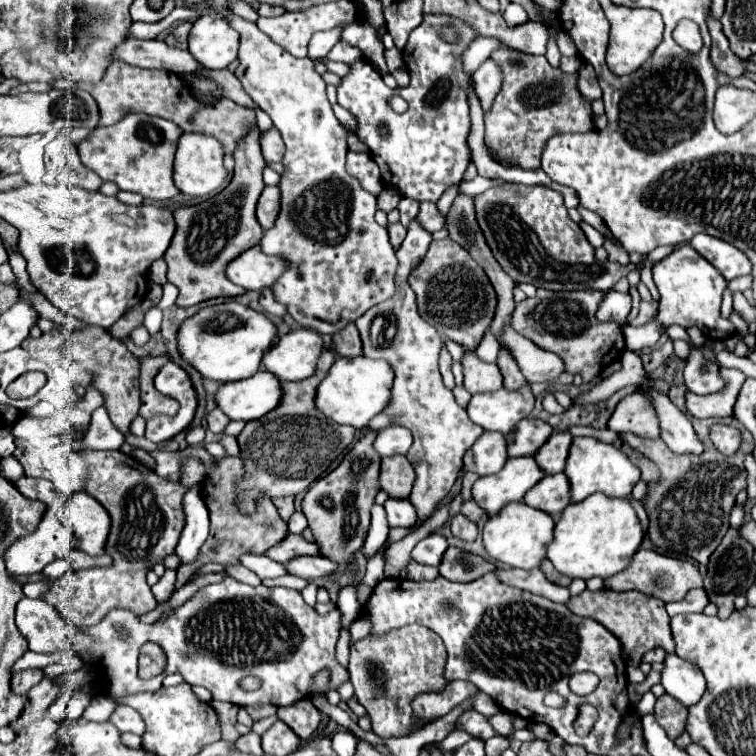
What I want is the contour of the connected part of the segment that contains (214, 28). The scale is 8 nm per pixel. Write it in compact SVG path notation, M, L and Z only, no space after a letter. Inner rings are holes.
M202 15L188 35L188 51L204 69L224 69L236 59L238 33L216 15Z

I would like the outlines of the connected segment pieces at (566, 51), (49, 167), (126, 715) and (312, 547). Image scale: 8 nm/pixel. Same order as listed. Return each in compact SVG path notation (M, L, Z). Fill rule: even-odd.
M561 31L555 36L555 39L560 52L564 56L573 56L577 54L576 46L568 33Z
M56 135L48 145L44 153L44 163L46 163L46 183L52 183L54 179L64 179L70 185L76 185L80 189L96 193L102 187L102 179L86 169L80 163L80 157L76 153L76 145L64 137Z
M122 705L120 709L116 709L112 713L110 723L122 733L124 731L130 731L130 733L136 733L136 735L144 733L144 721L142 721L140 713L136 713L132 707L126 707L126 705Z
M288 533L280 543L276 543L272 549L268 549L264 555L268 555L270 559L274 559L278 563L286 563L298 555L318 555L318 545L308 543L302 535Z

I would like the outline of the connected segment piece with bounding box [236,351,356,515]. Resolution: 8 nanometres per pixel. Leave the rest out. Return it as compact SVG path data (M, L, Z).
M322 351L314 375L304 381L282 385L280 405L266 413L262 419L248 421L238 435L240 459L244 461L244 477L236 483L236 507L240 513L252 515L254 505L262 495L274 499L306 491L328 471L332 461L354 443L356 431L352 427L342 427L334 421L328 421L328 417L316 413L314 407L316 385L328 375L332 363L334 355L330 351Z

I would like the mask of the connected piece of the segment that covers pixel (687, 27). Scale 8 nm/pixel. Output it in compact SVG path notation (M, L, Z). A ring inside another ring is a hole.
M688 19L680 21L678 27L674 29L674 41L676 41L680 47L688 49L690 53L700 51L700 47L702 47L702 37L700 37L698 25L692 23L692 21L688 21Z

